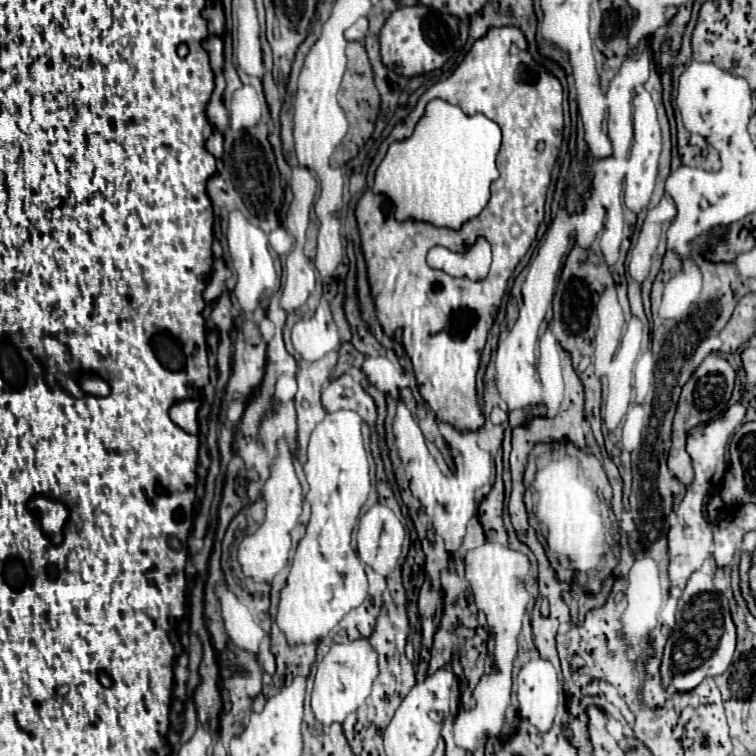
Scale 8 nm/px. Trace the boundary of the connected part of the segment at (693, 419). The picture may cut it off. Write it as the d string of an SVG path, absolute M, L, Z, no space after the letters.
M719 355L705 357L705 361L695 369L691 379L685 383L685 387L681 391L679 405L677 405L675 421L673 421L673 445L671 445L671 451L669 451L669 469L673 471L673 475L681 483L693 481L691 457L685 451L685 441L687 441L689 429L693 429L699 423L707 423L707 421L719 417L727 409L727 401L731 399L733 383L735 383L735 369L729 365L727 359L723 359Z

